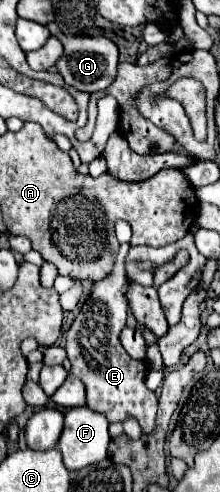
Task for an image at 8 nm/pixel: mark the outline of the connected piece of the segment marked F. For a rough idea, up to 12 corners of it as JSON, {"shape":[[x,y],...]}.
{"shape":[[89,407],[65,413],[57,449],[69,471],[107,457],[109,421]]}

